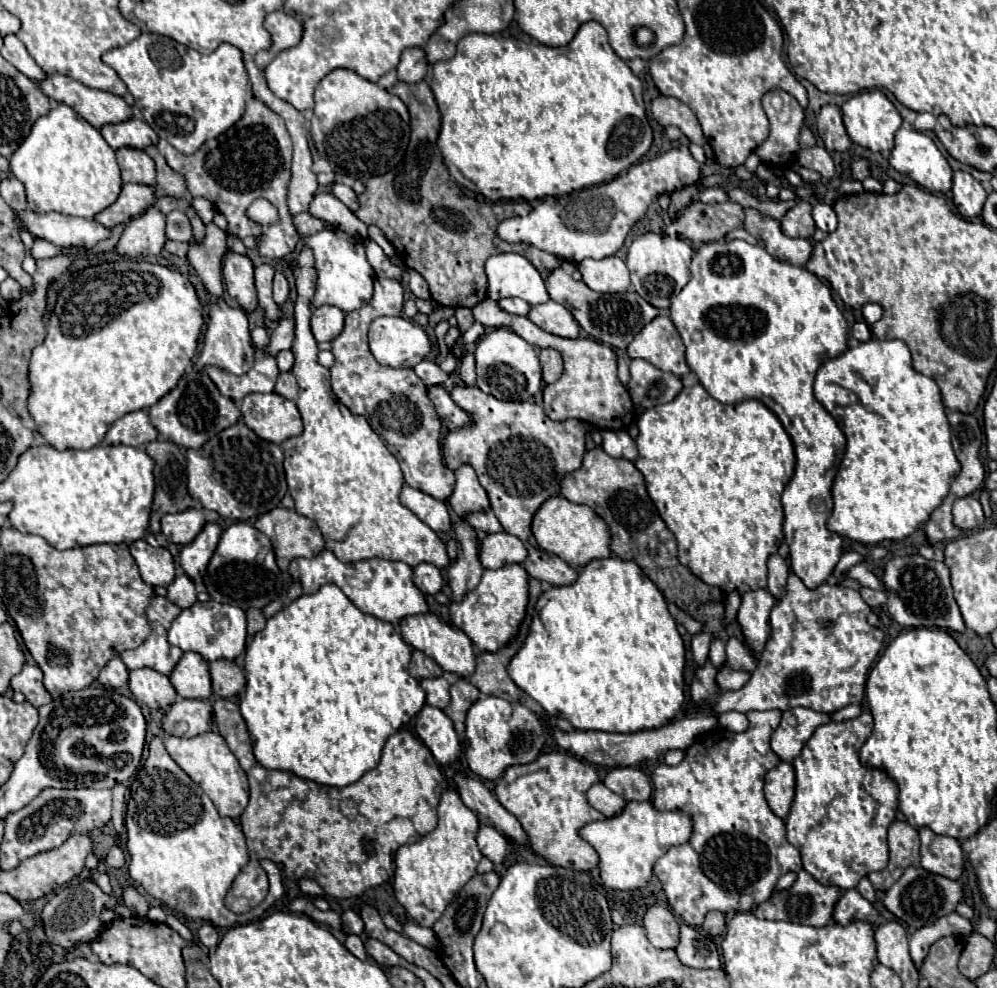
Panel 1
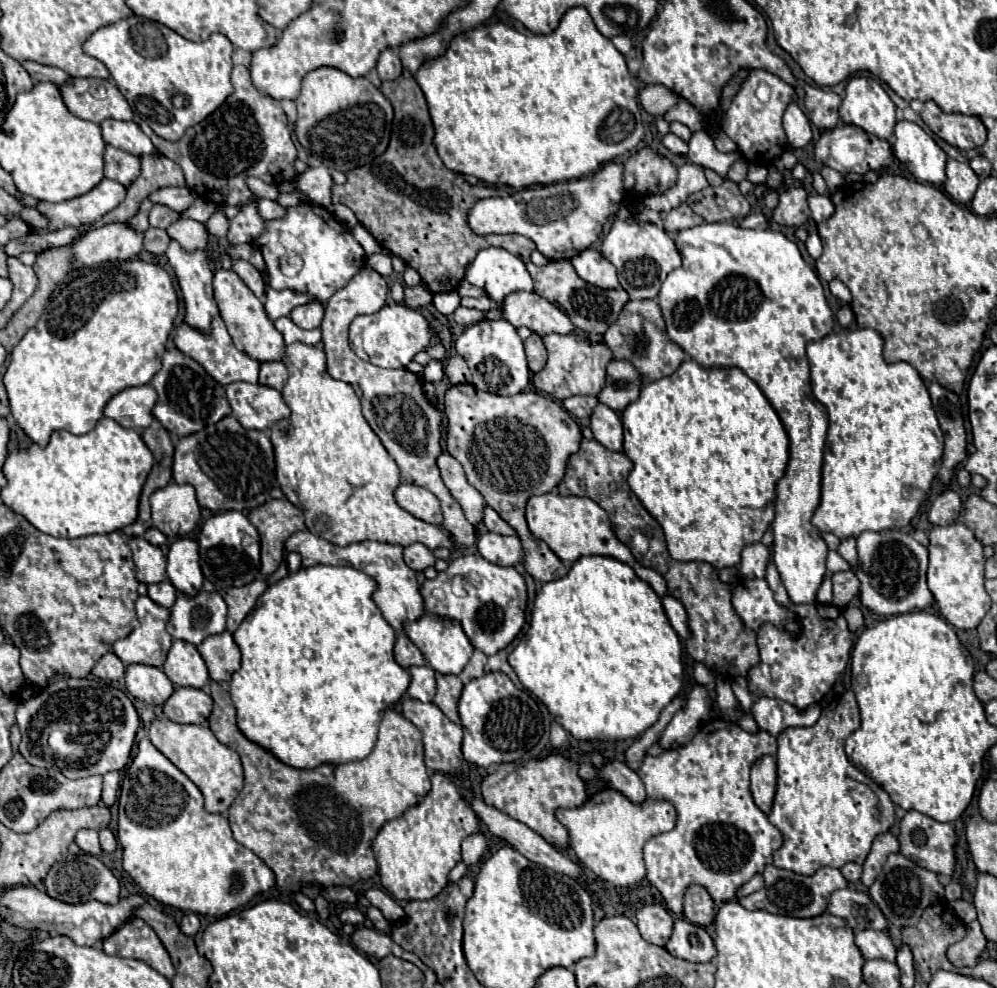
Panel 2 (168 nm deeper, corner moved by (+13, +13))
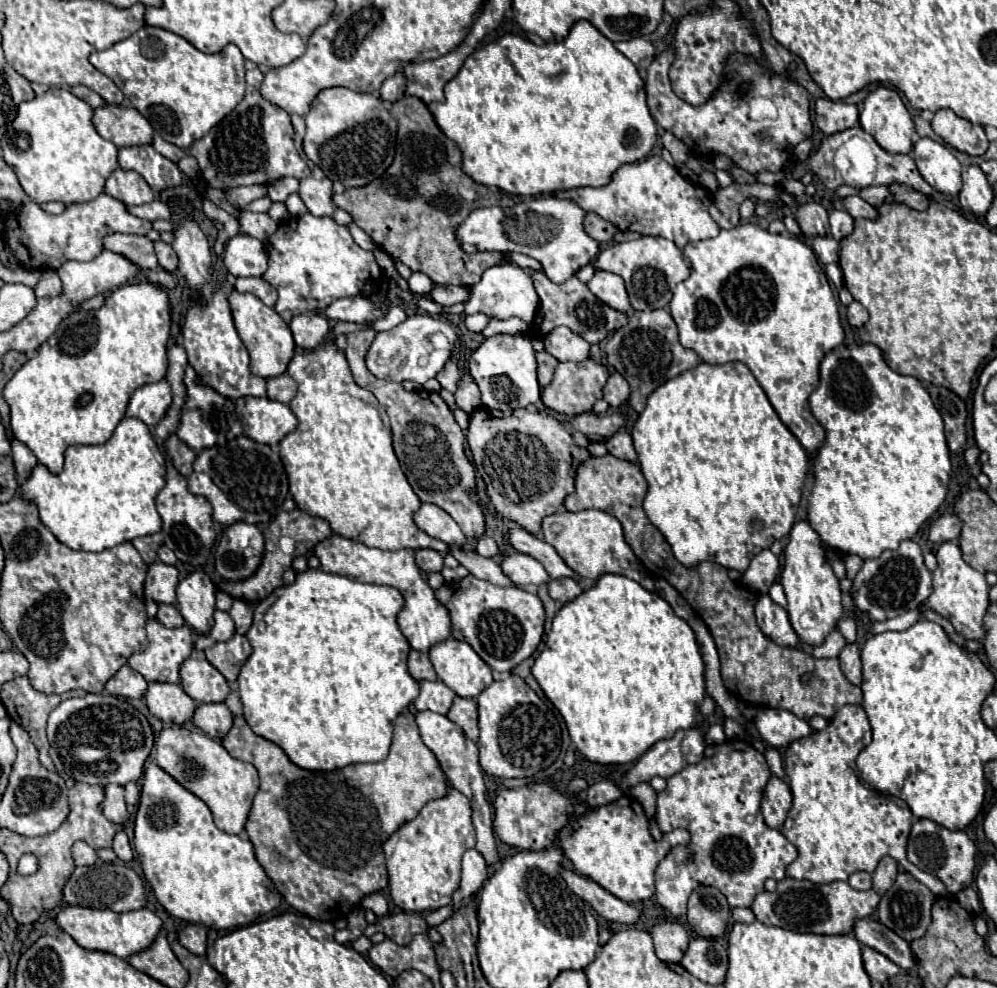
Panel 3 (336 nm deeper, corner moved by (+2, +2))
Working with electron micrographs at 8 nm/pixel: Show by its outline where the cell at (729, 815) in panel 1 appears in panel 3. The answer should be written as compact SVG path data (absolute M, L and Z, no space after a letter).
M725 740L723 744L713 744L705 748L705 758L699 764L691 764L681 772L667 778L667 788L657 794L657 822L661 832L671 832L675 828L685 828L691 834L687 846L675 846L659 862L655 870L657 902L667 908L673 916L681 916L687 910L689 894L697 886L717 886L729 902L729 908L751 906L753 898L763 892L767 878L783 880L785 868L797 858L797 848L779 832L765 824L759 802L763 788L771 776L771 770L765 762L765 756L753 748L749 742Z

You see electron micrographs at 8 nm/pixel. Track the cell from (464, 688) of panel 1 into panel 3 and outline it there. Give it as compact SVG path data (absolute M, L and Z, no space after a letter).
M455 696L447 718L455 724L459 724L463 728L463 732L467 734L467 738L471 738L473 742L477 742L479 738L479 728L477 728L477 702L473 698L461 698Z

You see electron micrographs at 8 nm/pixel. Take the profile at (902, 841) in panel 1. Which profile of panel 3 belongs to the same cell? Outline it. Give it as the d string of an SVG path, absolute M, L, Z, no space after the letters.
M891 856L881 858L877 870L873 872L873 890L877 894L885 894L893 886L897 872L899 872L899 864L895 858L891 858Z

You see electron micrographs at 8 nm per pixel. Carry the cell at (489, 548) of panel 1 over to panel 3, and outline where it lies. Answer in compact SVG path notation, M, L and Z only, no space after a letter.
M509 554L501 560L501 570L505 576L511 578L515 586L539 586L549 580L549 574L545 572L543 564L531 558L529 554Z

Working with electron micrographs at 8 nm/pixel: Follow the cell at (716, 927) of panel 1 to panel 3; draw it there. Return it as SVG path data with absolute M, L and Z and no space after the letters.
M711 886L697 888L687 906L687 922L695 930L697 936L703 938L719 938L727 930L731 910L727 906L725 896Z

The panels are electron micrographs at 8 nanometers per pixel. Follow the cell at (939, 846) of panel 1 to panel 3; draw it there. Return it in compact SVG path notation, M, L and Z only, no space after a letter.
M917 820L911 828L907 842L907 858L917 868L943 880L951 894L957 894L961 888L967 888L973 882L975 872L975 844L961 830L947 830L933 820Z

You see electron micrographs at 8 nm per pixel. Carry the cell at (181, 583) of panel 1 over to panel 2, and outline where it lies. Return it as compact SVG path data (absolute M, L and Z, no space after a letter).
M162 581L162 583L156 583L156 585L150 585L148 587L148 597L156 603L156 605L162 605L166 609L170 609L170 605L174 605L176 601L176 589L174 585L170 585L170 581Z

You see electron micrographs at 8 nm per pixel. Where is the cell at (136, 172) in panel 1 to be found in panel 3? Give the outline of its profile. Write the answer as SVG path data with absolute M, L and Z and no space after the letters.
M123 168L113 170L113 174L107 178L105 192L111 194L113 198L121 200L127 206L145 204L145 202L155 200L153 188L137 172L123 170Z

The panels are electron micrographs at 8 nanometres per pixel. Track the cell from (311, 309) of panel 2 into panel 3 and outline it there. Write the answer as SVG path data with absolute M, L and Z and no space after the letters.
M315 312L299 314L291 320L289 328L293 332L297 346L313 350L325 340L325 336L329 332L329 320L321 314L315 314Z

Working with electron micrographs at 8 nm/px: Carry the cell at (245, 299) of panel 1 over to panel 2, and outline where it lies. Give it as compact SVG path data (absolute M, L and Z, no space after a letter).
M218 269L214 273L214 299L220 309L220 317L224 319L234 345L246 353L248 357L264 363L264 361L280 361L284 353L284 339L282 333L276 331L274 323L266 317L266 309L262 301L246 287L246 283L234 273Z

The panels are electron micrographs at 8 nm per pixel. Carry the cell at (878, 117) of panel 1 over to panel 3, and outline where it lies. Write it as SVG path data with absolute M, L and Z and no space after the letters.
M879 86L877 90L869 92L859 114L859 124L887 152L911 152L911 136L915 126L895 90Z

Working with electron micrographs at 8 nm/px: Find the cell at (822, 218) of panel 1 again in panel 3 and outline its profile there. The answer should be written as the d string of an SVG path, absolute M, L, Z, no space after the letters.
M833 210L829 212L829 226L835 240L845 238L853 230L853 218L845 210Z

